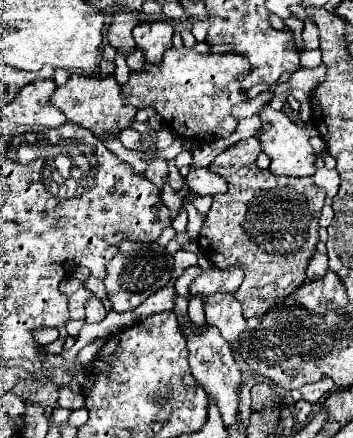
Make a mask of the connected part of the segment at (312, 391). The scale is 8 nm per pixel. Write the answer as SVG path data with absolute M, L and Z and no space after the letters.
M324 379L324 381L318 381L318 383L310 383L310 385L304 385L300 391L300 399L308 401L308 403L318 403L320 399L328 397L332 391L334 391L334 383L330 379Z

